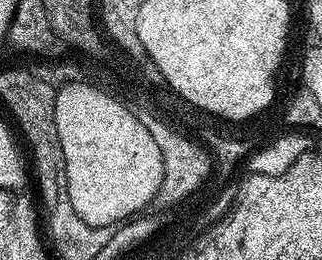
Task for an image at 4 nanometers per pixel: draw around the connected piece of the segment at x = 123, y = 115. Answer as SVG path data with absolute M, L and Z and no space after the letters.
M62 84L56 90L55 99L55 127L59 131L59 143L63 143L63 159L65 160L66 187L73 192L73 205L77 205L77 213L85 217L85 221L93 221L93 225L105 225L105 221L117 221L117 217L125 217L125 213L134 213L140 205L145 205L149 201L150 194L157 189L158 182L161 182L161 152L159 143L155 143L149 131L139 123L135 115L117 101L111 95L96 87L82 87L80 84Z

